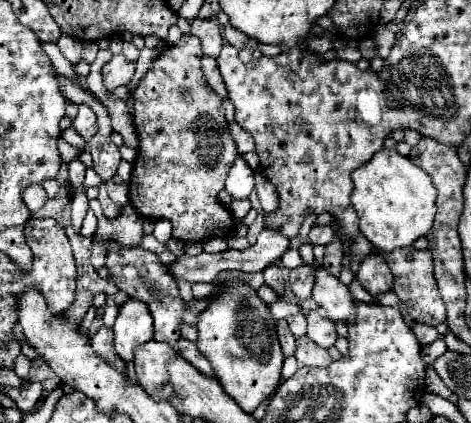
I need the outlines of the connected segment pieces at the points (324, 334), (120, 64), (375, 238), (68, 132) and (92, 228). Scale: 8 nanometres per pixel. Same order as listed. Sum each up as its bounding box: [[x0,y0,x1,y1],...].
[[304,310,336,348],[102,54,134,90],[352,148,436,252],[62,126,86,150],[80,210,96,238]]

